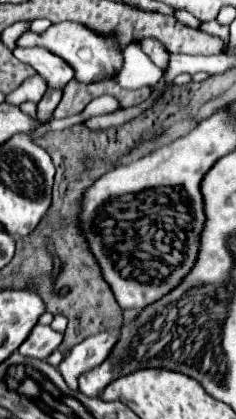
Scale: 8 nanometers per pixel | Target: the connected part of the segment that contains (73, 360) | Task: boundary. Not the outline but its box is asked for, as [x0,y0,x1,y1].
[58,332,118,391]

